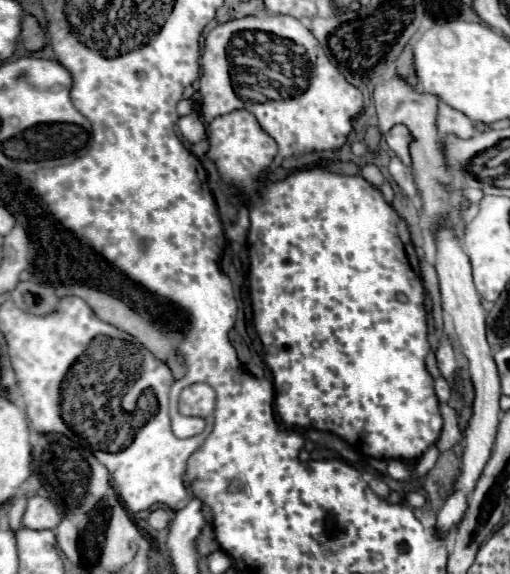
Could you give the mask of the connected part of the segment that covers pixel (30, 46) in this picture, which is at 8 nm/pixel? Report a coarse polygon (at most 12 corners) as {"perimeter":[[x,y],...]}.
{"perimeter":[[34,16],[22,18],[22,44],[26,50],[36,52],[46,46]]}

